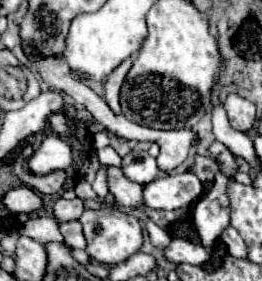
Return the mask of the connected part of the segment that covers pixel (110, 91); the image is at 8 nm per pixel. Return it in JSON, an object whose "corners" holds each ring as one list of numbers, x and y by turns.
{"corners":[[128,57,128,59,124,59,124,61,106,77,106,83,104,83,104,89,106,89,104,99,106,99,108,107,110,107,116,115,120,113,120,103,118,103,120,87,122,87,122,81,124,81,124,77,126,77,126,73,128,73,130,67,132,67,132,59]]}

